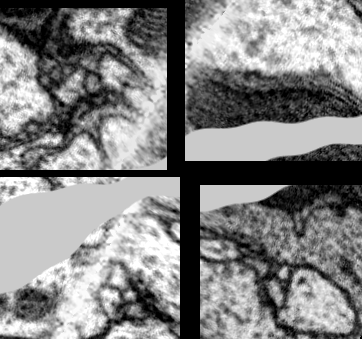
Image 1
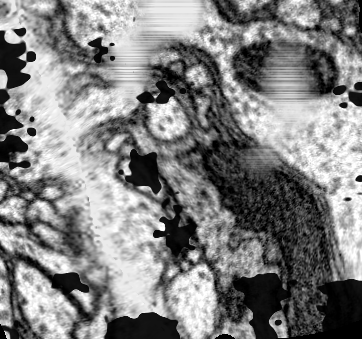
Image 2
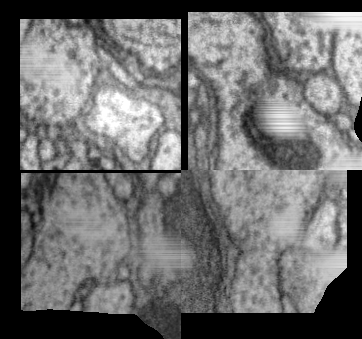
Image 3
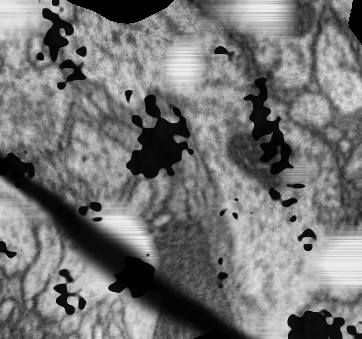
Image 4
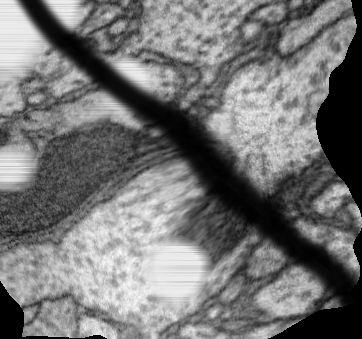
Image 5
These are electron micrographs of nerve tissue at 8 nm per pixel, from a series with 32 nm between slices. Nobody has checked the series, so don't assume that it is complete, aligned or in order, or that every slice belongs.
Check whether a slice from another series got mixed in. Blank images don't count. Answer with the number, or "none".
none

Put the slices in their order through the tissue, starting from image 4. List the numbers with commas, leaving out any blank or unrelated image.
4, 3, 5, 2, 1

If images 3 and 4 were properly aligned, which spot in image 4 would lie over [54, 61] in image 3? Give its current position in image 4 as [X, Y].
[25, 97]

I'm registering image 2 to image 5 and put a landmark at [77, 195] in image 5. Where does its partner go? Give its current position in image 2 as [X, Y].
[281, 181]

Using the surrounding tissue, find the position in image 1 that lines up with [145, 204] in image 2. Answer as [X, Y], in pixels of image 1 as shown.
[228, 269]

